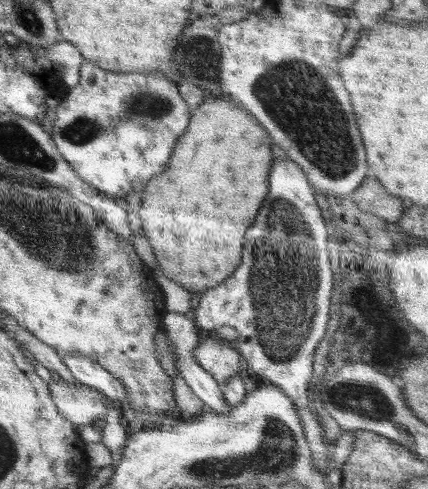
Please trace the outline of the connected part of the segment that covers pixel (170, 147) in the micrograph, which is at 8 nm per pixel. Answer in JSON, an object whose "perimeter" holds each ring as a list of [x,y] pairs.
{"perimeter":[[[85,61],[80,68],[78,85],[75,85],[68,91],[66,98],[60,100],[60,103],[56,108],[56,119],[47,124],[46,129],[48,130],[51,139],[54,140],[56,148],[60,150],[63,159],[69,163],[79,177],[102,194],[116,199],[125,197],[126,194],[133,191],[141,193],[144,190],[144,187],[146,187],[155,176],[160,176],[165,173],[165,170],[169,165],[170,157],[172,156],[172,151],[174,151],[174,147],[176,147],[180,135],[188,129],[188,123],[190,123],[190,107],[188,107],[186,101],[178,93],[176,83],[172,83],[172,81],[166,79],[162,73],[158,73],[158,71],[148,73],[148,75],[130,72],[112,73],[112,71],[102,69],[92,62]]]}

